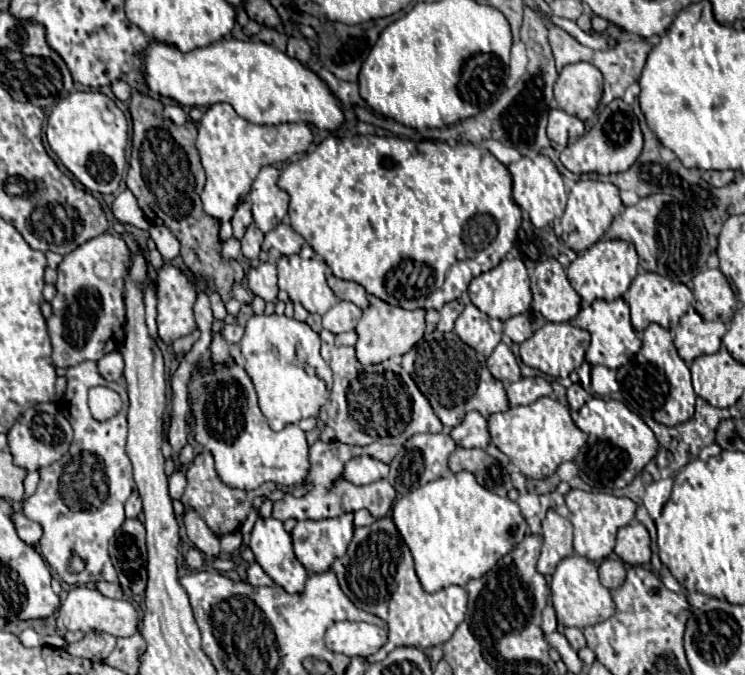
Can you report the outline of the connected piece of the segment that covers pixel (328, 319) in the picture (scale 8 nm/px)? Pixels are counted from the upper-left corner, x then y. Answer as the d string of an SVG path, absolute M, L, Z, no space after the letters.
M338 301L324 317L322 317L322 325L326 331L338 335L344 331L352 331L358 323L362 315L362 309L358 309L354 303L350 301Z

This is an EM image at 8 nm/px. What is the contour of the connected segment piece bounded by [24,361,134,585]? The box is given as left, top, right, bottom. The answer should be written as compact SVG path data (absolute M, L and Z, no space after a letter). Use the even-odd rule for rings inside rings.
M84 361L76 367L66 369L66 379L68 379L68 389L64 393L66 401L66 417L74 429L74 441L70 443L68 453L58 459L56 463L42 467L40 469L40 483L34 495L24 499L24 515L36 523L42 525L44 535L38 543L40 555L46 559L46 563L54 569L54 573L68 585L94 585L96 581L116 581L116 569L112 565L112 559L108 555L108 541L116 533L116 529L122 527L124 523L124 503L134 491L134 479L132 479L132 465L126 457L126 409L128 409L128 395L126 389L118 383L108 383L100 373L94 361ZM94 385L108 385L114 387L114 391L122 397L122 409L118 415L114 415L108 421L96 421L90 415L86 395L88 389ZM76 553L86 561L86 569L78 575L68 571L68 559L70 555Z

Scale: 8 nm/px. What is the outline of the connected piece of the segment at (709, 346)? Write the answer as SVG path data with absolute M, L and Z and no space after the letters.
M690 307L676 327L674 343L680 357L690 365L700 355L716 353L724 335L726 325L722 321L706 321Z

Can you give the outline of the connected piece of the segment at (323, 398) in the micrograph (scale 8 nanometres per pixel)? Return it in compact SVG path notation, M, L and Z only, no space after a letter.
M252 315L244 327L240 341L244 369L254 381L260 409L274 431L282 431L290 423L316 417L328 401L332 387L332 371L320 355L320 337L308 323L286 315Z

